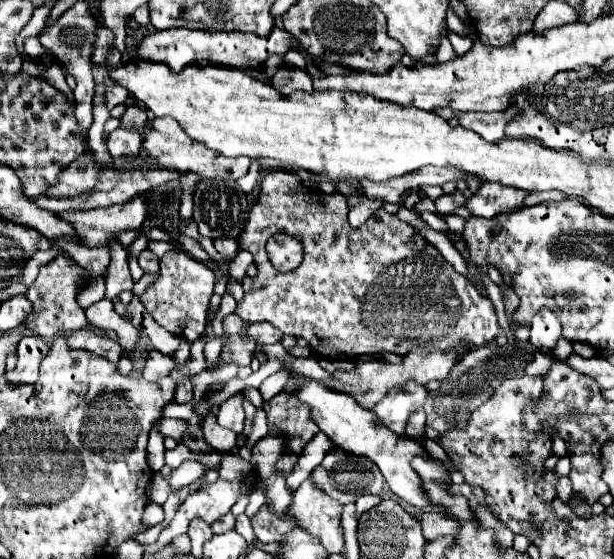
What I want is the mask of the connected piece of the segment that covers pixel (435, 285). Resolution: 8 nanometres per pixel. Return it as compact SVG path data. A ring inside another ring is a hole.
M269 171L262 174L259 197L248 214L248 222L242 230L242 236L238 236L240 248L252 252L254 264L258 268L258 274L254 278L244 278L244 298L236 306L236 314L244 322L254 324L266 320L280 328L284 334L302 336L310 344L310 348L320 354L320 358L328 360L376 352L376 346L394 354L406 352L408 344L426 348L446 348L456 340L456 336L464 336L464 340L468 340L470 344L482 346L498 336L500 324L492 300L472 288L472 284L446 262L440 268L426 268L420 260L428 244L420 236L416 236L416 232L396 214L378 212L364 226L352 228L346 218L346 198L340 192L306 192L297 172ZM285 192L302 196L290 208L279 208L279 197L285 197ZM276 232L288 232L292 236L302 238L304 260L292 272L278 272L268 260L266 242Z

